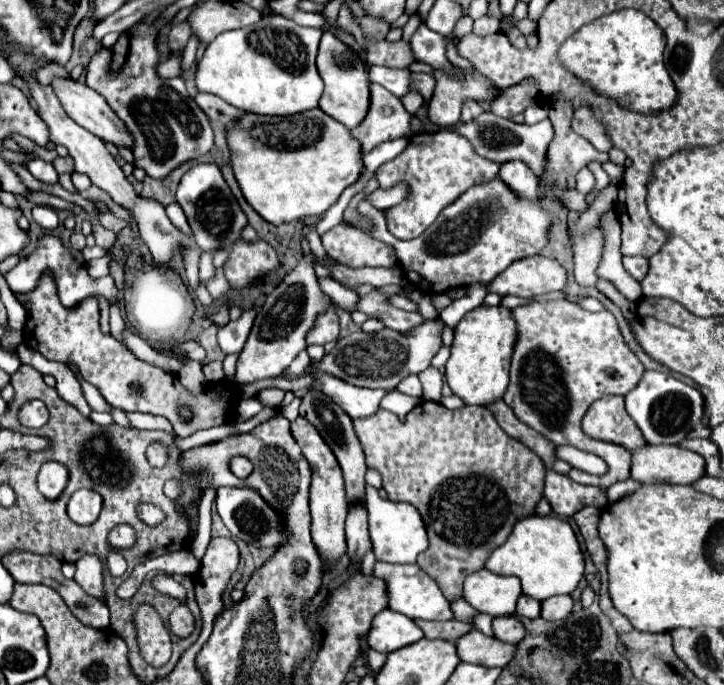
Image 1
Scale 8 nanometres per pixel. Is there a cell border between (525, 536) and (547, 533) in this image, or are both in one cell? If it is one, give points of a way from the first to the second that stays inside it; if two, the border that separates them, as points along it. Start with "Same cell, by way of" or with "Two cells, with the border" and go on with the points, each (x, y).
Same cell, by way of (547, 532)

